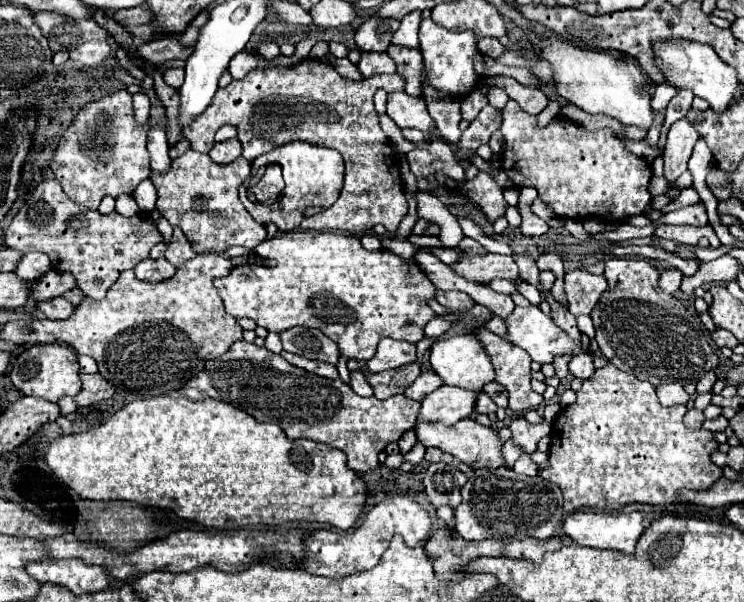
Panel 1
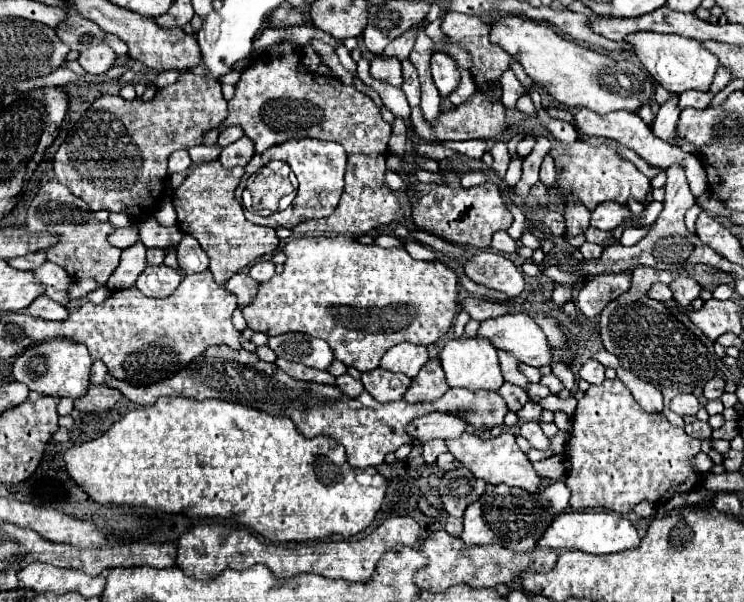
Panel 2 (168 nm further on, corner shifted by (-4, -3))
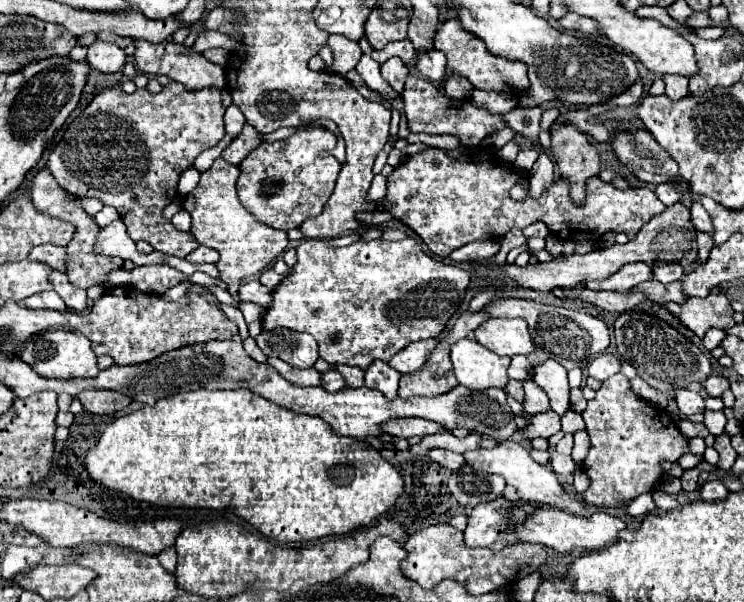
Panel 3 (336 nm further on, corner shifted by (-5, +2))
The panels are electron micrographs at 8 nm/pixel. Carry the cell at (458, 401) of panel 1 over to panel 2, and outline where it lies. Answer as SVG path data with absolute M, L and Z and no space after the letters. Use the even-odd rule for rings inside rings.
M427 413L409 425L409 435L423 443L431 439L459 439L465 431L467 423L455 413Z

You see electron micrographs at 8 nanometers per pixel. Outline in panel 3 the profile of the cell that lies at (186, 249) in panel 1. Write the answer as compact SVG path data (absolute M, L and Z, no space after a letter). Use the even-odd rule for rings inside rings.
M198 246L194 252L190 252L186 256L188 262L218 262L220 254L216 250L210 250L210 248L204 248L204 246Z

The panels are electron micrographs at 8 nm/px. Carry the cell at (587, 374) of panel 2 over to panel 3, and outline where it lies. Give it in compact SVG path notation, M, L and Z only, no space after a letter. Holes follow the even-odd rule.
M600 354L588 366L588 374L600 382L608 380L610 376L620 372L620 358L616 354Z

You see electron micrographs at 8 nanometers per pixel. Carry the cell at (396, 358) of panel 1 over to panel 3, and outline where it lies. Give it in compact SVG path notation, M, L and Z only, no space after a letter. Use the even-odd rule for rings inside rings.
M422 340L422 342L412 342L408 348L400 350L396 356L392 356L390 366L398 370L400 374L412 374L416 372L430 356L430 352L436 348L438 340Z

